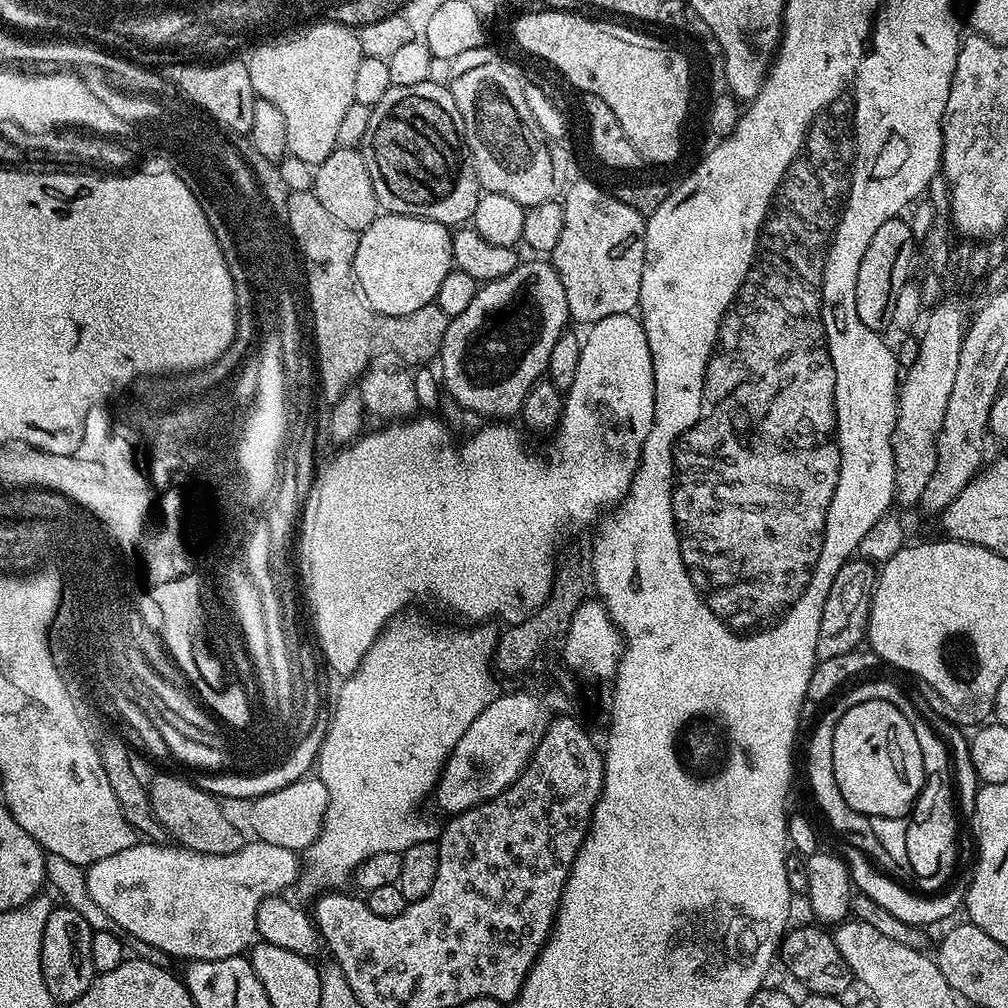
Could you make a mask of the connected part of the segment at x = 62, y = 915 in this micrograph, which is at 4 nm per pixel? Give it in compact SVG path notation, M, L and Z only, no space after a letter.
M67 906L53 907L50 918L46 918L46 930L42 930L42 978L46 978L46 990L50 990L57 1005L67 1006L70 1002L82 998L90 982L98 975L94 958L90 958L92 934L93 930L86 922L86 918L82 918L82 914Z

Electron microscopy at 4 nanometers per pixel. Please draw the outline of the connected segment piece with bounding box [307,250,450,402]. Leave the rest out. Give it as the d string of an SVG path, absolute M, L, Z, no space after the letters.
M342 252L342 272L334 270L334 280L311 280L307 284L307 289L315 300L316 324L320 328L321 336L320 352L323 365L318 370L320 388L324 391L324 396L328 402L335 402L342 398L342 394L347 392L360 380L368 369L373 367L374 362L379 356L388 356L391 352L396 352L400 360L405 360L408 364L420 364L423 360L428 360L437 355L440 351L440 343L446 334L446 326L450 317L442 314L442 310L436 303L422 306L422 310L414 310L414 314L402 314L401 316L391 316L382 314L374 310L371 306L362 306L356 296L352 294L352 282L350 278L356 277L354 270L354 260L350 260L350 276L348 276L348 252Z

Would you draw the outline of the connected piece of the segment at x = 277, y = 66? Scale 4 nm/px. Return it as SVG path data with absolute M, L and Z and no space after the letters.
M323 23L306 30L304 28L289 43L277 43L272 48L258 48L256 56L246 58L250 82L257 97L272 102L282 110L288 135L287 151L311 166L322 163L338 146L338 125L354 102L354 77L362 55L359 35L353 29L345 28L343 24Z

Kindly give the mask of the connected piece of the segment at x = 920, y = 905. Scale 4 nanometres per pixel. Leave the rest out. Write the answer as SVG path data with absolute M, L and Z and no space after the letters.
M846 844L840 850L841 857L848 867L849 876L853 887L863 896L873 898L878 906L883 906L894 918L919 928L926 928L928 924L934 924L950 917L959 907L963 907L967 897L967 883L955 882L947 889L935 894L923 894L913 889L906 889L898 884L891 875L884 873L869 860L864 852L858 850L854 844Z

